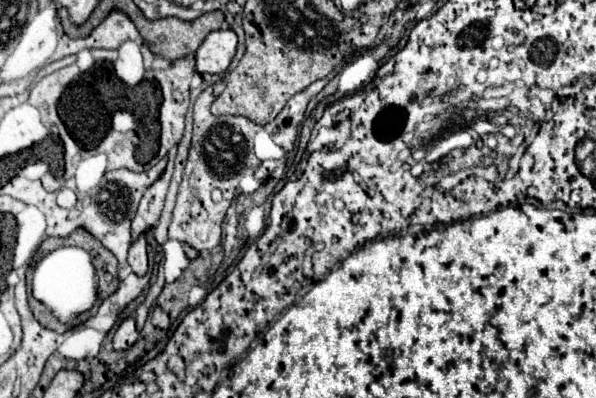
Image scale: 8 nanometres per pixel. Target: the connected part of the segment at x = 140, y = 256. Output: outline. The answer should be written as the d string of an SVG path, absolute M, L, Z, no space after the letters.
M140 236L130 246L128 264L130 264L130 268L132 268L134 274L138 274L138 276L144 276L146 274L146 270L148 270L148 258L146 258L146 238L144 236Z

